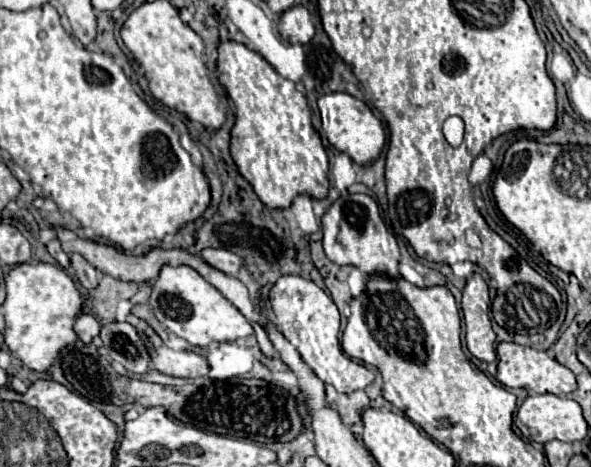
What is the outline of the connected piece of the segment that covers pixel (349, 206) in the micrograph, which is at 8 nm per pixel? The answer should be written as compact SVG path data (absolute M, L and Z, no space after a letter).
M346 193L336 199L328 213L322 217L324 231L324 251L338 265L354 265L360 271L372 275L382 273L388 277L398 277L398 243L396 237L386 229L378 205L370 195L364 193Z

